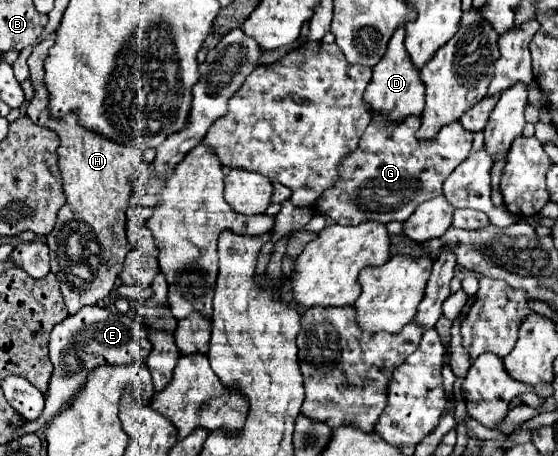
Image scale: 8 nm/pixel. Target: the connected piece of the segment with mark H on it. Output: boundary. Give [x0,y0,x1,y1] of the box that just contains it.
[26,33,148,315]

